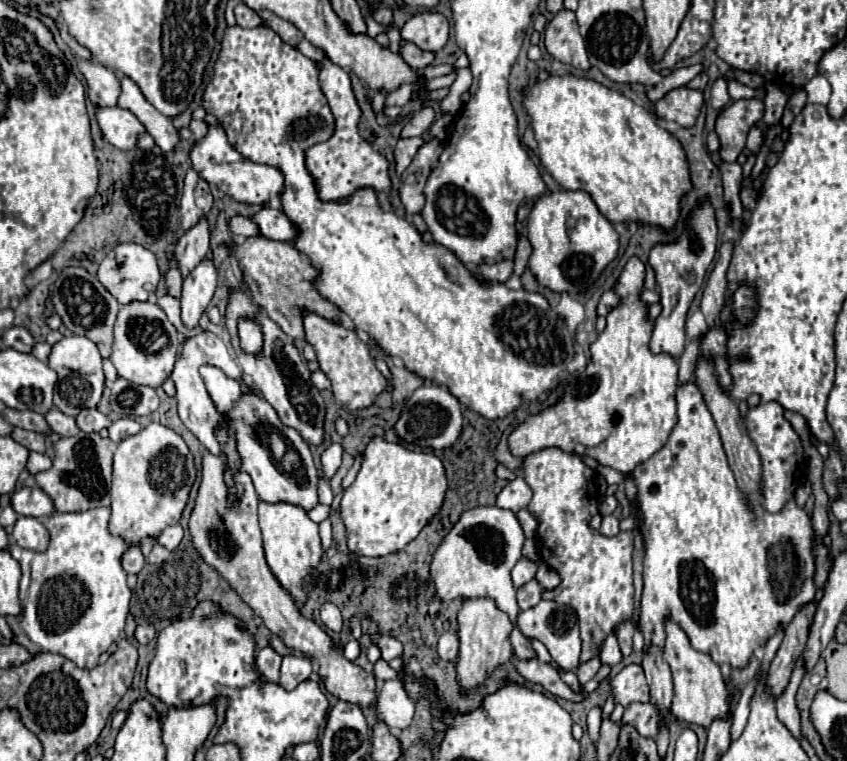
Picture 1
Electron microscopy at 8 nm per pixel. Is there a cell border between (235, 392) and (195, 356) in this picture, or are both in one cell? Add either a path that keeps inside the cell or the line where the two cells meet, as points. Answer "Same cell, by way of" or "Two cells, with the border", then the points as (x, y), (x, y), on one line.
Two cells, with the border (223, 417), (221, 414), (218, 414), (199, 369), (204, 364), (214, 365), (215, 367), (220, 367), (225, 372), (225, 375), (233, 379), (245, 379)

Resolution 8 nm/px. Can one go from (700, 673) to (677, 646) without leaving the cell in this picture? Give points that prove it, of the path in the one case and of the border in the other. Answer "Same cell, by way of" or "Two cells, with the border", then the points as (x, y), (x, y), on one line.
Same cell, by way of (691, 660)

